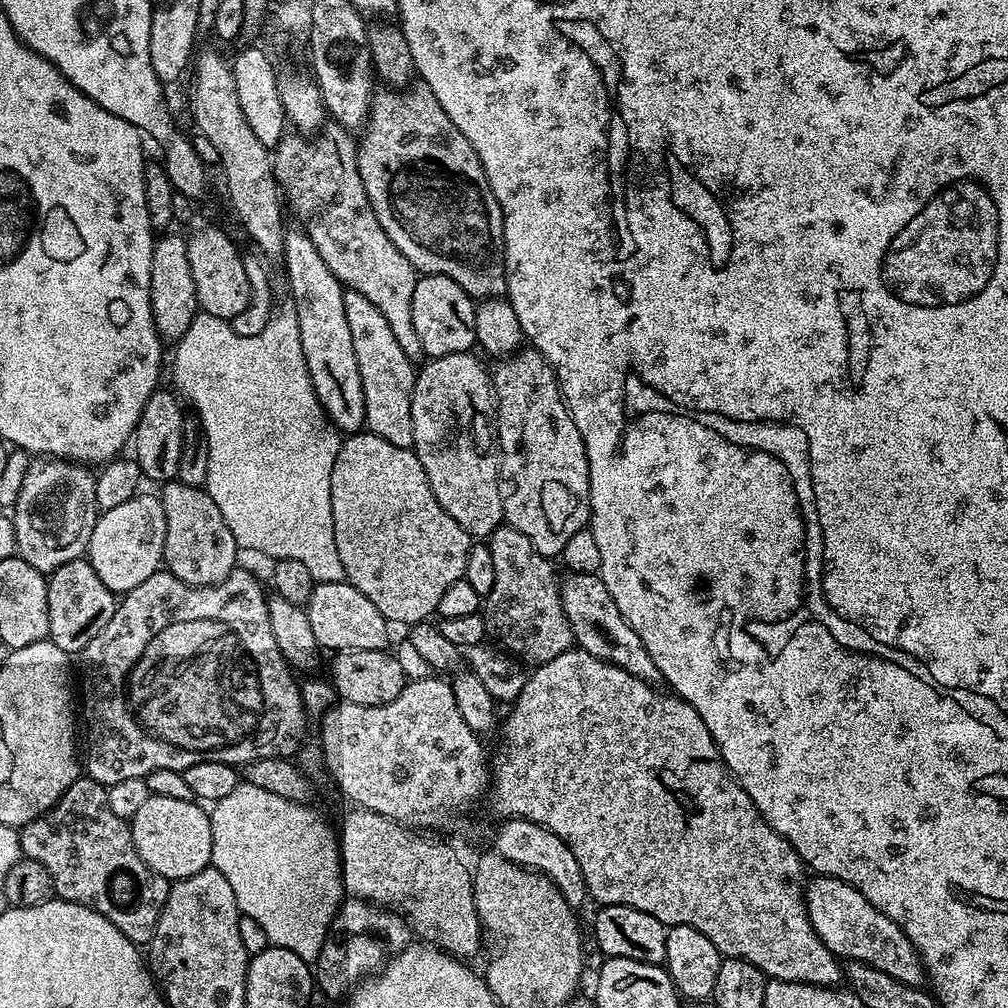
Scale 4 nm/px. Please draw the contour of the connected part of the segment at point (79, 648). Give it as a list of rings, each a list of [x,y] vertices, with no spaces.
[[[86,558],[71,560],[55,568],[47,577],[48,609],[50,610],[49,637],[58,650],[69,654],[83,653],[84,647],[114,618],[118,603],[117,593],[111,592],[94,574],[94,566]]]

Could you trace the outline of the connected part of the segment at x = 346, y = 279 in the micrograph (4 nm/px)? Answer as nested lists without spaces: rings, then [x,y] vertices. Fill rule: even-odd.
[[[328,122],[319,129],[318,135],[317,140],[308,140],[312,138],[304,134],[285,134],[272,152],[272,169],[286,201],[287,211],[296,215],[295,223],[303,228],[310,242],[314,242],[318,254],[322,254],[322,262],[330,266],[330,274],[334,274],[334,278],[338,278],[345,289],[362,294],[362,298],[374,302],[374,306],[382,310],[382,318],[390,322],[390,330],[394,330],[394,338],[398,338],[398,346],[402,346],[406,358],[419,361],[424,351],[412,321],[414,286],[418,279],[416,268],[408,261],[406,254],[402,254],[394,242],[390,242],[370,206],[370,198],[366,198],[366,186],[362,186],[362,174],[358,174],[358,144],[353,133],[337,122]]]

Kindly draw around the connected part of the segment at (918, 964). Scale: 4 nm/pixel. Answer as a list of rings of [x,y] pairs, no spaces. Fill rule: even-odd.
[[[813,875],[804,885],[804,905],[810,926],[814,926],[814,934],[818,934],[818,938],[837,958],[869,964],[874,966],[874,970],[882,970],[882,974],[890,974],[890,978],[901,980],[904,984],[920,986],[925,983],[924,964],[910,938],[906,938],[904,931],[886,918],[882,910],[866,902],[854,886],[838,878]]]

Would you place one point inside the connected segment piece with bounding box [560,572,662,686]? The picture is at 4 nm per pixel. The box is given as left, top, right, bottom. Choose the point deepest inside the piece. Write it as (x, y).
(598, 627)

